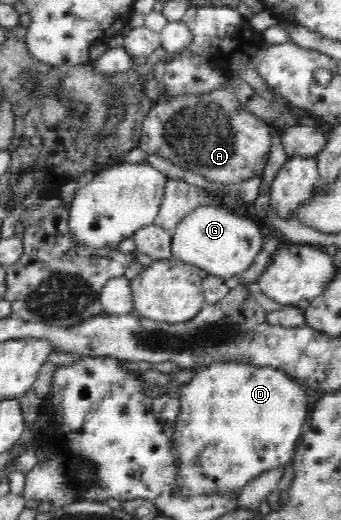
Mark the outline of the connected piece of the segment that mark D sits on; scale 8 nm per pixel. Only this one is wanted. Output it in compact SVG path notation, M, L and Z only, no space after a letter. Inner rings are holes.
M219 364L215 367L199 369L192 381L182 387L182 394L179 399L181 401L181 412L175 422L179 429L177 453L183 459L183 472L186 475L186 493L203 493L227 489L241 490L243 486L246 486L253 479L257 479L259 475L267 473L267 470L282 469L291 464L302 440L303 425L309 419L309 401L307 401L305 389L297 382L291 380L289 376L283 374L283 372L271 371L271 368L255 368L247 365L243 367L243 364Z

